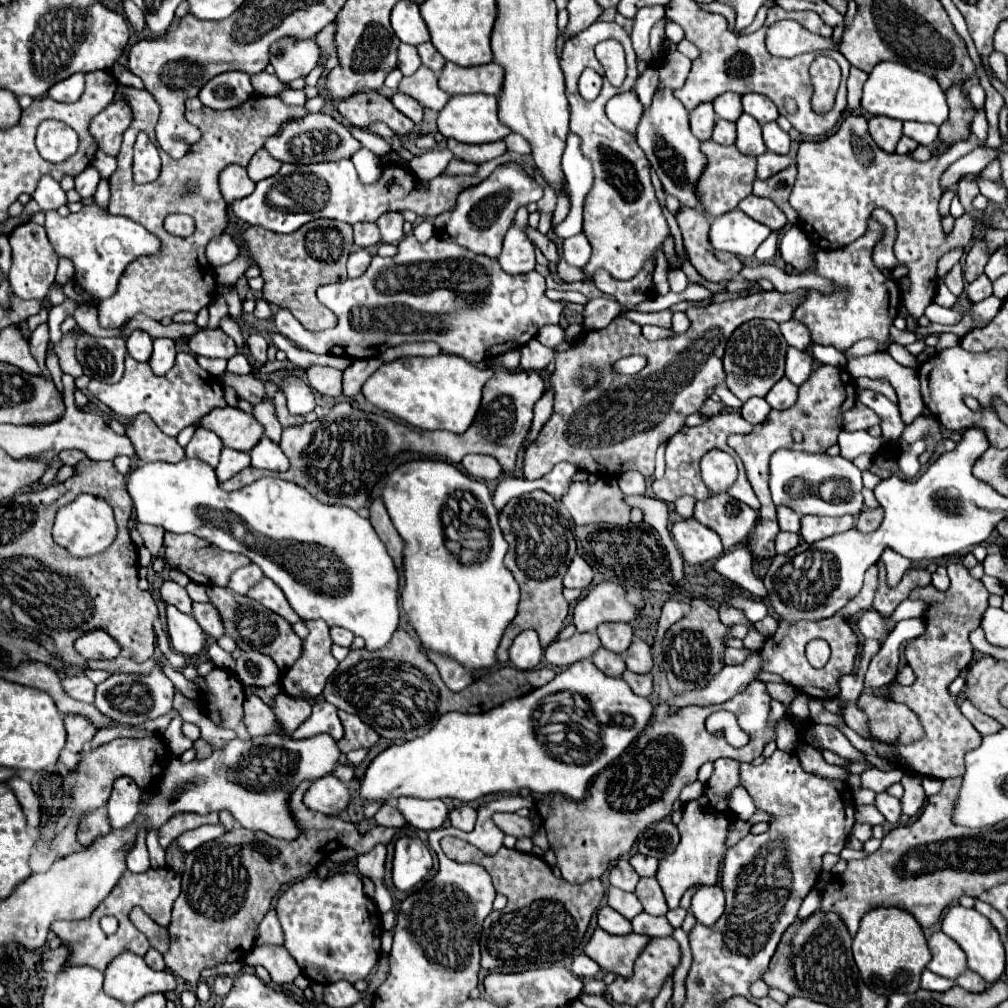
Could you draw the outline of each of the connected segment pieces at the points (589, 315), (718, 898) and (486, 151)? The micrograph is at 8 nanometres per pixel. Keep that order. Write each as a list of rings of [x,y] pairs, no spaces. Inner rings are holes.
[[[604,297],[602,299],[590,299],[582,311],[586,331],[606,327],[616,315],[620,315],[620,305],[616,305],[614,299],[604,299]]]
[[[710,885],[710,887],[700,887],[690,905],[692,915],[698,919],[702,925],[714,925],[718,917],[724,913],[724,893],[720,885]]]
[[[448,139],[448,149],[462,161],[470,161],[476,165],[482,165],[486,161],[492,161],[496,157],[502,157],[506,153],[504,141],[496,143],[486,143],[486,145],[466,145],[466,143],[456,143],[454,139]]]

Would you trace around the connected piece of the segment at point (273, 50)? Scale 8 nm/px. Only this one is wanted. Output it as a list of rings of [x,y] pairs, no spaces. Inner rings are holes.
[[[282,39],[270,47],[270,63],[282,83],[306,77],[318,63],[318,45],[314,39]]]

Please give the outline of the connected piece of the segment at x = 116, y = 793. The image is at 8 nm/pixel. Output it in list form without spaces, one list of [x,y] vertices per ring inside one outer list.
[[[120,777],[114,781],[112,795],[108,799],[108,817],[112,829],[124,829],[138,815],[142,789],[136,787],[134,779]]]

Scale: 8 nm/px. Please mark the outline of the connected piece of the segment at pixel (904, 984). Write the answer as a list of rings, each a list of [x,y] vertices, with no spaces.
[[[876,907],[860,921],[860,929],[852,945],[854,961],[860,969],[864,983],[880,995],[892,993],[912,993],[920,987],[922,971],[930,961],[928,941],[922,927],[916,923],[914,915],[896,907]]]

